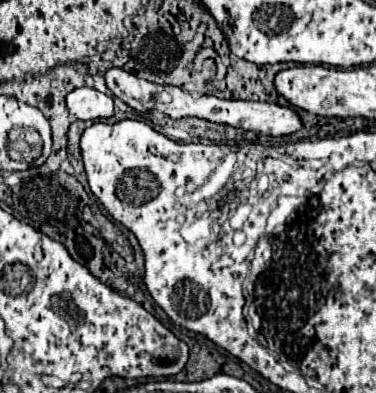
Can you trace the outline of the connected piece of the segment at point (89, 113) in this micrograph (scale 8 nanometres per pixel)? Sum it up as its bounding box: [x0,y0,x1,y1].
[66,86,114,120]

